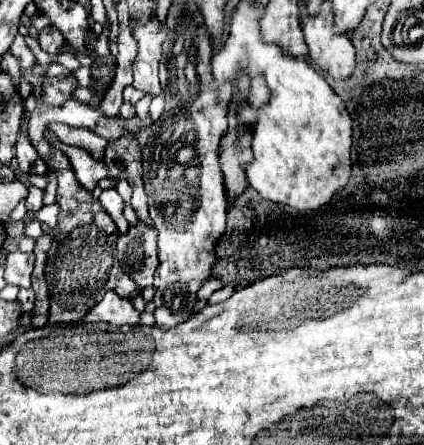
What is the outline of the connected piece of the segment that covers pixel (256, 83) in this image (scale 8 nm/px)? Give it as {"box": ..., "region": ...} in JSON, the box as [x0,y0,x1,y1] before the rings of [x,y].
{"box":[249,77,269,105],"region":[[[261,77],[253,79],[251,81],[251,99],[249,101],[253,101],[253,105],[263,105],[265,97],[269,97],[269,89],[267,89],[265,81],[261,81]]]}

